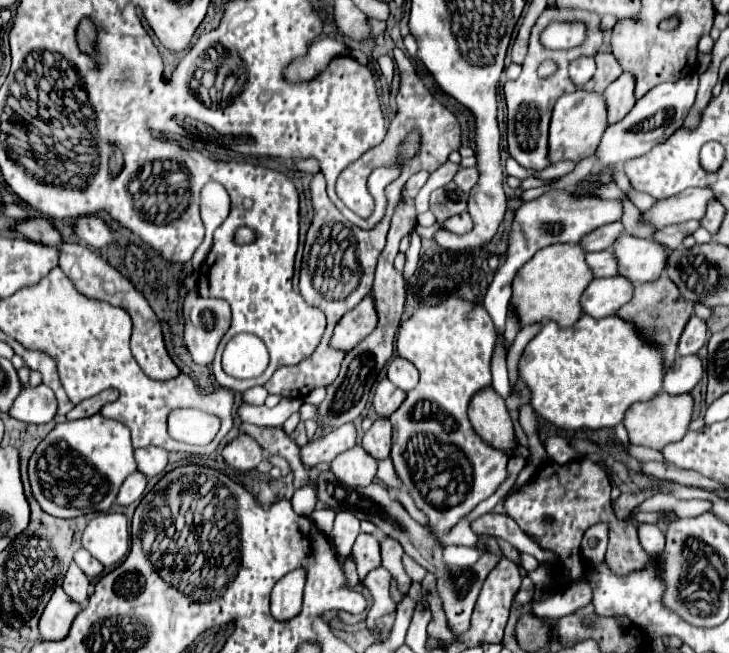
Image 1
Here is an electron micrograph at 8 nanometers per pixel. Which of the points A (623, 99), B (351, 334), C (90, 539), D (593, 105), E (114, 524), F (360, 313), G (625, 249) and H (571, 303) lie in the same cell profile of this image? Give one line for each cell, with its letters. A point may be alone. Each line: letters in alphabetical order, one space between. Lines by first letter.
A
B F
C E
D
G
H

